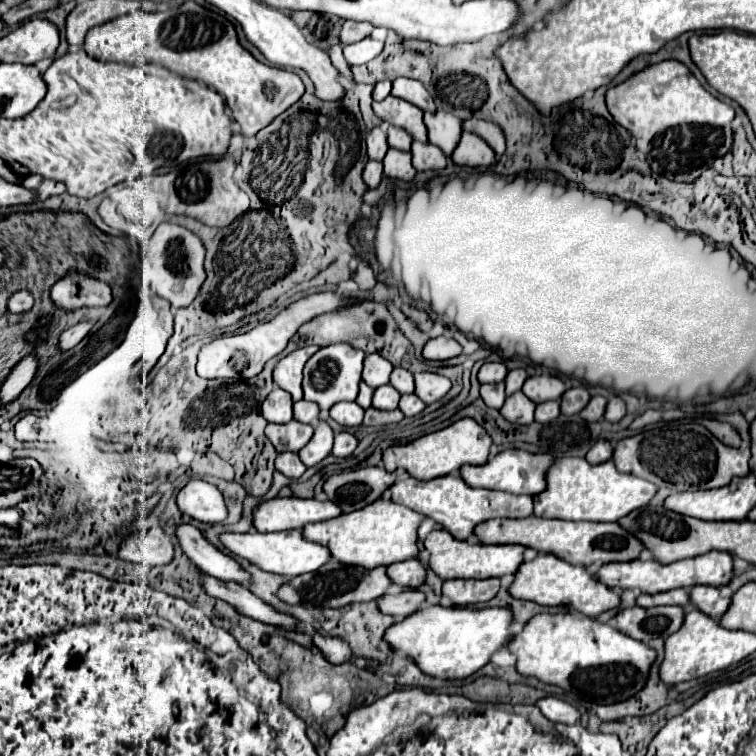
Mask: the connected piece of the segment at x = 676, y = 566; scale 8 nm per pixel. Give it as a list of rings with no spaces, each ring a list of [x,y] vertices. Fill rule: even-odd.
[[[708,552],[698,558],[688,558],[688,560],[678,560],[672,564],[658,564],[656,560],[632,560],[632,562],[612,562],[606,564],[598,570],[598,578],[610,586],[610,588],[638,588],[648,594],[656,592],[668,592],[674,588],[690,588],[696,584],[706,584],[706,586],[724,586],[732,580],[734,574],[734,558],[728,552]]]

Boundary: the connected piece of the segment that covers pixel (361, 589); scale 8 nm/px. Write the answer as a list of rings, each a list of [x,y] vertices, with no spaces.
[[[330,560],[324,564],[320,570],[312,574],[302,574],[298,578],[290,578],[288,588],[290,592],[298,592],[302,602],[308,606],[322,606],[322,608],[344,608],[352,602],[370,602],[378,600],[386,590],[392,586],[392,582],[386,576],[386,566],[378,568],[358,568],[358,566],[348,566],[338,560]]]

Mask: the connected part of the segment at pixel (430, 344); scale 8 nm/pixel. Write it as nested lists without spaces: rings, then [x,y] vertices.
[[[438,336],[438,338],[426,342],[426,346],[422,350],[422,356],[426,360],[448,360],[448,358],[458,356],[460,352],[462,352],[462,346],[454,338]]]

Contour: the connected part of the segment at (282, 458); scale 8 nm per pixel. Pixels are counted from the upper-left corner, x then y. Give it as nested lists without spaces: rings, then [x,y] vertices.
[[[282,452],[276,458],[276,470],[282,472],[284,476],[288,476],[290,480],[298,480],[306,472],[306,466],[302,464],[302,460],[300,460],[298,454],[294,454],[294,452]]]

